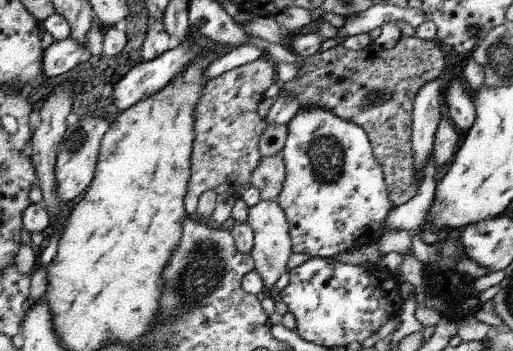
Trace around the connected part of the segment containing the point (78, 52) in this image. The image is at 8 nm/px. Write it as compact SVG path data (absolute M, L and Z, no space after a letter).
M71 37L54 41L43 56L44 76L47 78L61 76L89 58L90 53L85 43L78 43Z

